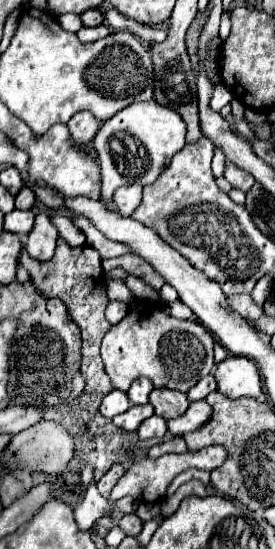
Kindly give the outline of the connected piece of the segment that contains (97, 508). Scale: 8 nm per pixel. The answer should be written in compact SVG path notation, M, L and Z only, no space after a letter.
M93 479L87 489L87 497L75 507L75 521L81 531L89 531L97 519L105 515L109 509L109 501L99 495L96 481Z

